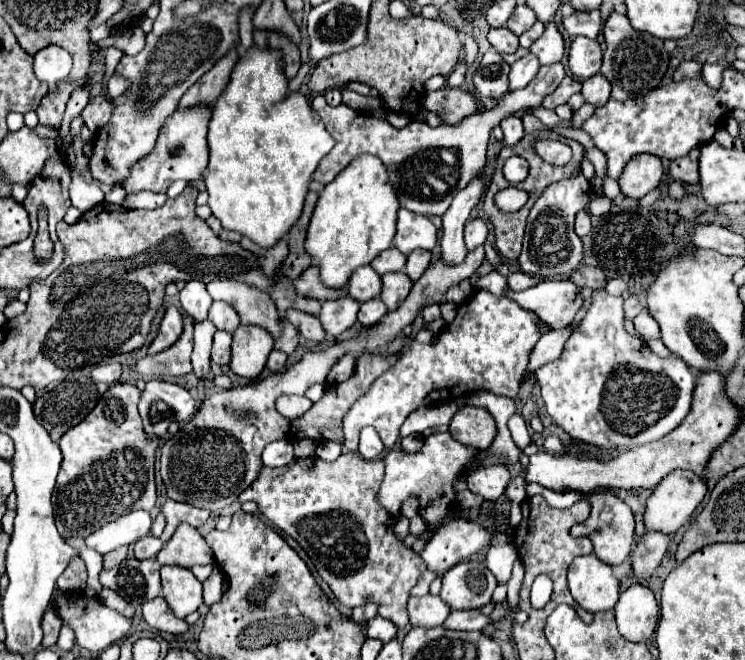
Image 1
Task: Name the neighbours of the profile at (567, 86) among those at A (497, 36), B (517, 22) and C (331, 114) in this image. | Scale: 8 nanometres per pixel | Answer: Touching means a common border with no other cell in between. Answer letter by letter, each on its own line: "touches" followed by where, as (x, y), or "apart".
A: apart
B: apart
C: touches (553, 91)

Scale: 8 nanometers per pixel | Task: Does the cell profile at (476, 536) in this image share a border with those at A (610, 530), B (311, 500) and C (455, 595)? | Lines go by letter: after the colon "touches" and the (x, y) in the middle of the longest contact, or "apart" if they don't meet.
A: apart
B: touches (423, 560)
C: touches (456, 564)

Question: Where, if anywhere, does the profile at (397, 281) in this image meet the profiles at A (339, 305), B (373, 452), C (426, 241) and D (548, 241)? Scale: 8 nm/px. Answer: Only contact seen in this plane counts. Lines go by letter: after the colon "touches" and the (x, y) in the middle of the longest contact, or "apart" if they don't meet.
A: apart
B: apart
C: apart
D: apart

